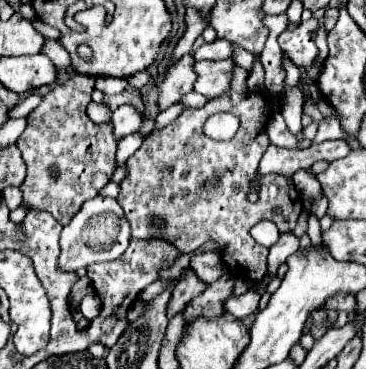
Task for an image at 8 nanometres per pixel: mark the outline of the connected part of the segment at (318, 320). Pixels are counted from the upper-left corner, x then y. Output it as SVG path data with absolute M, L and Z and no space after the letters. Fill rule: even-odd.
M315 310L315 312L312 312L310 332L315 340L320 339L330 328L326 311Z

